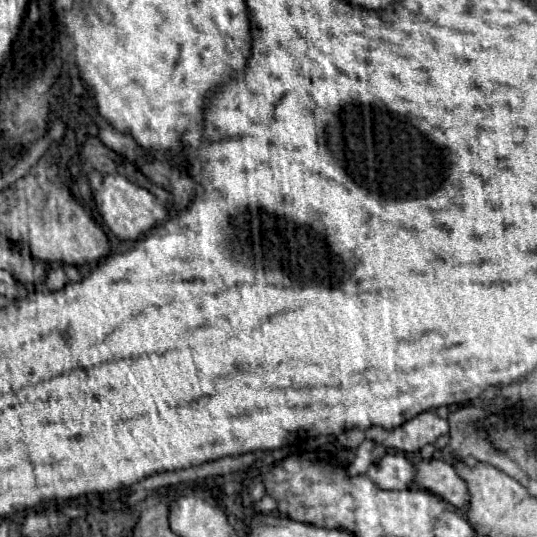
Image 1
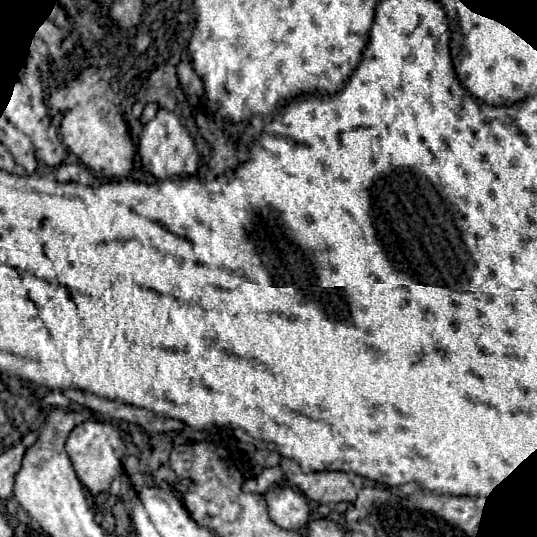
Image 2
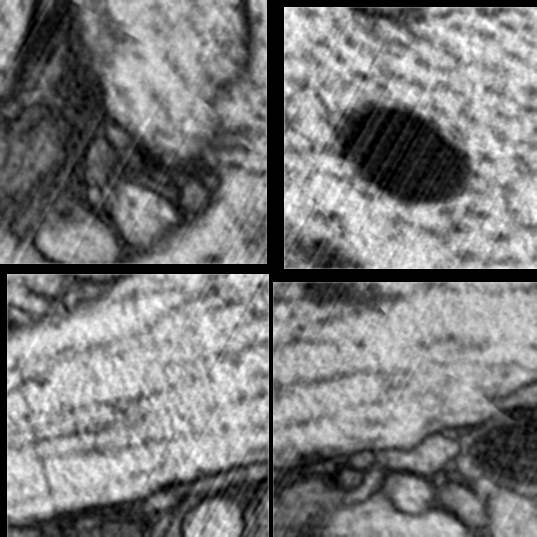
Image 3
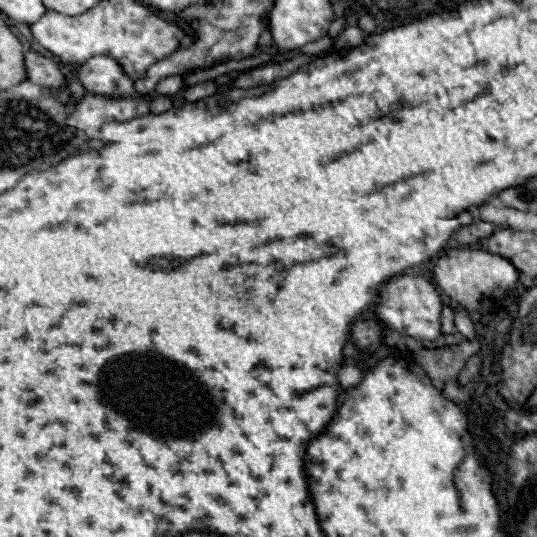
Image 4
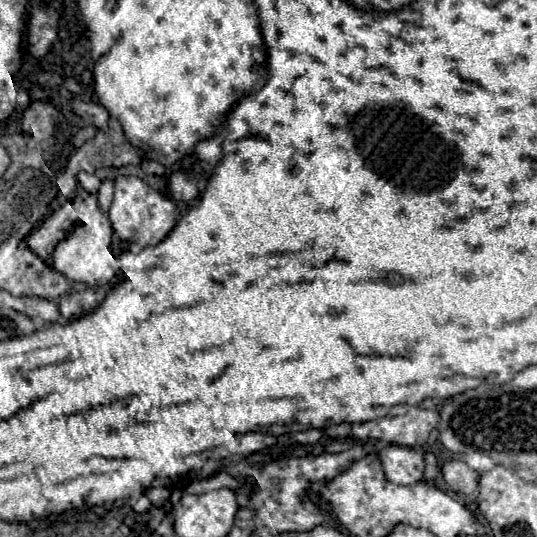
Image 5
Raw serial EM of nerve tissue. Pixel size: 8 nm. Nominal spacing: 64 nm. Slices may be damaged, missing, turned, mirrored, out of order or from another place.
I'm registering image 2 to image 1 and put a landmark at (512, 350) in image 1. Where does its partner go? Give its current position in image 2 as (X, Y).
(451, 462)

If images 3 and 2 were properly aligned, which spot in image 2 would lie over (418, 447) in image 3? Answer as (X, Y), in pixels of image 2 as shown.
(320, 475)

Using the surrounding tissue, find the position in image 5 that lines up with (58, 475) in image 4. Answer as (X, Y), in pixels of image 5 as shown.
(505, 78)

